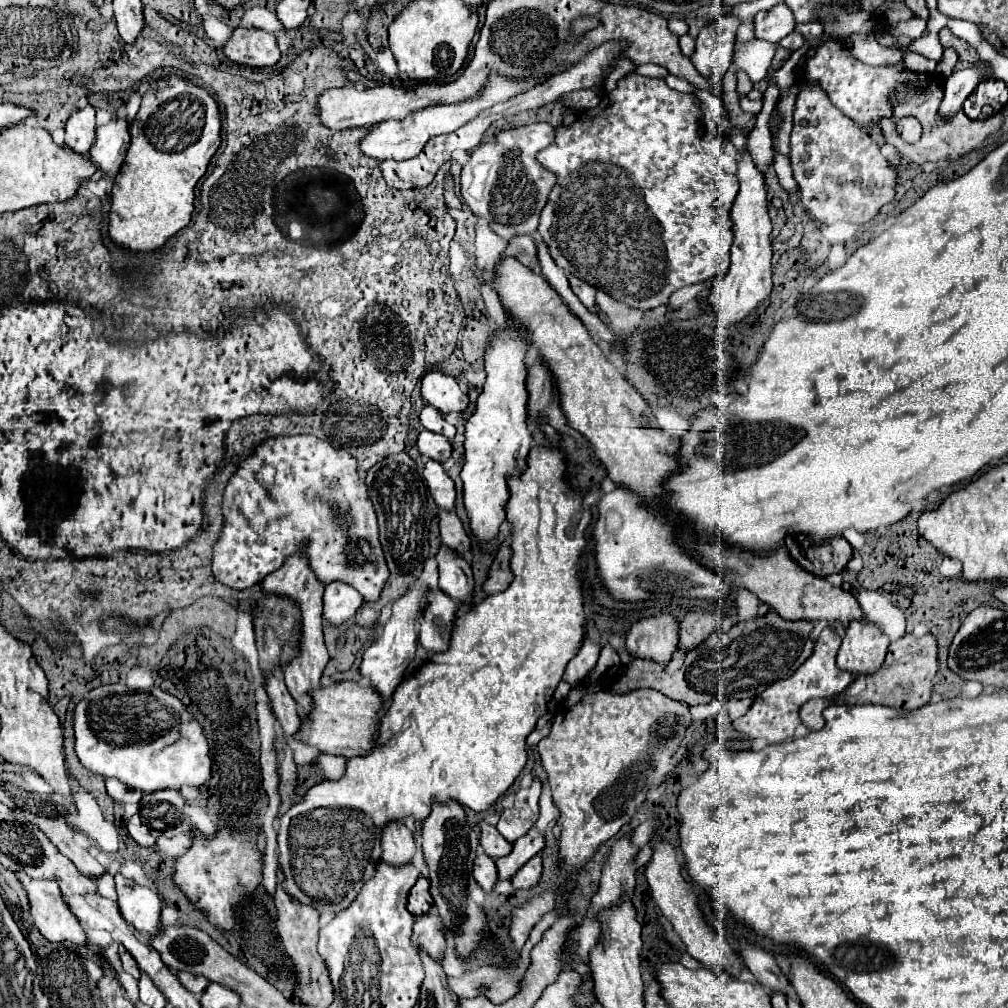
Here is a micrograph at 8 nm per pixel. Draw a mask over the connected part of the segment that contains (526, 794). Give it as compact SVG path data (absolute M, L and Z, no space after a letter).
M533 778L529 788L523 788L515 794L515 804L511 810L505 810L497 830L505 836L505 840L515 842L523 834L527 834L539 818L539 796L541 796L541 780Z

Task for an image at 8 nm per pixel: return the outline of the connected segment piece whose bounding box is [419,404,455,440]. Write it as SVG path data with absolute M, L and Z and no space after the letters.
M427 404L427 406L421 410L419 420L421 420L421 424L423 424L427 430L437 432L437 434L443 434L443 436L447 436L449 440L453 440L453 436L455 436L455 426L451 426L449 422L445 422L443 414L437 412L433 406Z

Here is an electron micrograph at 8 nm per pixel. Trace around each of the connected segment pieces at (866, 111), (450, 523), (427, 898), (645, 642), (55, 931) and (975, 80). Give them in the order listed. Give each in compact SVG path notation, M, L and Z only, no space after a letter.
M829 40L823 42L817 50L817 54L813 58L809 58L805 62L802 70L802 81L819 82L821 88L827 92L827 96L831 98L831 102L849 118L853 118L857 122L857 126L861 126L865 132L869 132L869 124L877 124L881 116L891 116L891 104L889 104L889 94L893 92L893 88L899 82L911 82L911 84L919 84L923 86L927 82L925 74L917 74L911 72L909 68L905 68L905 64L901 66L867 66L863 62L859 62L857 58L853 58L849 54L849 48L839 42L839 40Z
M439 510L439 532L441 532L441 542L449 548L453 548L459 554L467 554L471 540L461 524L461 520L457 518L455 512L447 512L447 510Z
M419 878L415 882L415 886L411 888L411 892L409 892L407 910L413 916L421 916L421 914L427 914L429 912L431 904L433 904L433 898L429 894L429 880L427 878Z
M655 616L637 622L627 634L627 652L631 658L669 662L677 648L677 622L673 616Z
M15 872L29 898L29 914L33 924L49 942L85 942L85 932L61 900L55 880L33 880L23 872Z
M977 60L967 68L953 70L953 74L945 80L945 98L941 102L939 114L949 116L961 110L965 98L975 90L975 86L991 76L991 62Z

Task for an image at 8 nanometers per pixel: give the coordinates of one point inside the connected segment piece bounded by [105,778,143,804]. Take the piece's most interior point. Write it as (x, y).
(117, 790)

